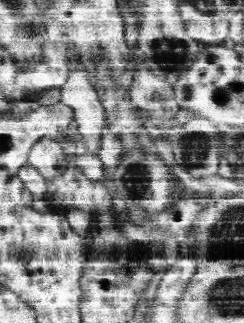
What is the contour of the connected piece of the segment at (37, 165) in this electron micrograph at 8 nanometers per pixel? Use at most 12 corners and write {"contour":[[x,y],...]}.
{"contour":[[40,138],[27,162],[47,181],[71,167],[63,146]]}

